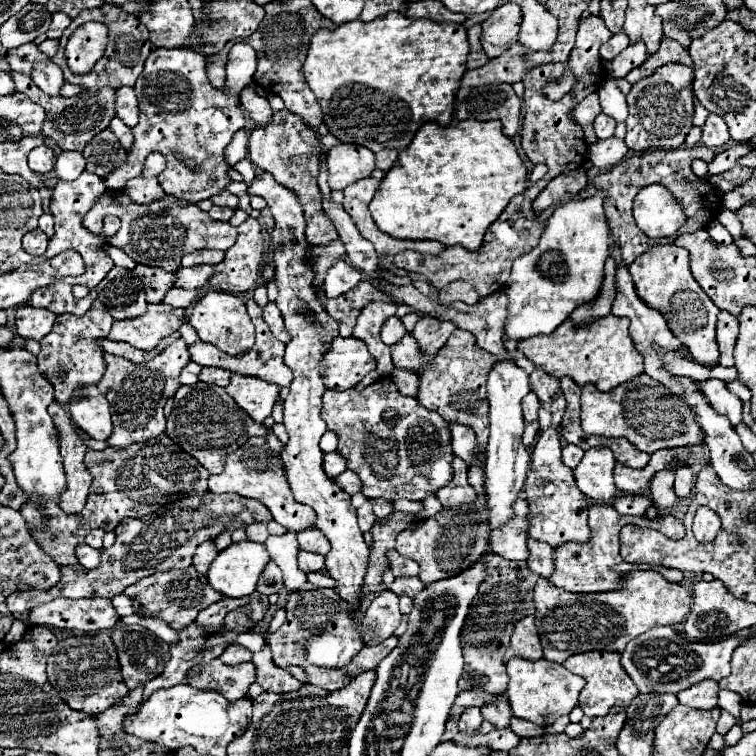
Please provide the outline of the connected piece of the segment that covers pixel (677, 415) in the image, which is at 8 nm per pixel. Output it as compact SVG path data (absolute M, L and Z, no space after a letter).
M641 373L607 393L597 391L595 385L583 387L581 425L583 431L589 435L625 437L639 451L645 451L649 455L665 447L691 447L705 443L705 433L697 423L695 411L685 403L683 397L673 395L663 383L651 379L647 373Z

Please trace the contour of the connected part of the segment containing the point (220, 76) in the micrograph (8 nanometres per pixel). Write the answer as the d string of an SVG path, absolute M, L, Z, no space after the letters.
M227 43L223 47L223 51L219 51L217 55L213 55L211 59L207 59L207 73L211 79L211 85L219 91L225 91L225 65L227 65L227 53L231 49L231 43Z

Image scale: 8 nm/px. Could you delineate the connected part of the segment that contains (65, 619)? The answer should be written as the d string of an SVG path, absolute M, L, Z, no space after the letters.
M67 599L37 605L29 611L31 625L47 625L57 629L73 629L81 633L99 633L111 629L119 621L111 599Z

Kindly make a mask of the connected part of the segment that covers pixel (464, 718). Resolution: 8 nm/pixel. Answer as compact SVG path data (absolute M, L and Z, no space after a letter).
M467 707L459 717L459 729L465 733L473 733L475 729L479 729L481 723L483 723L483 719L481 719L479 707Z

